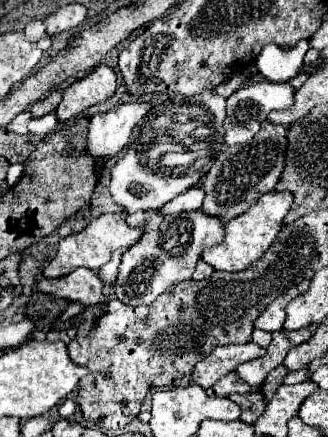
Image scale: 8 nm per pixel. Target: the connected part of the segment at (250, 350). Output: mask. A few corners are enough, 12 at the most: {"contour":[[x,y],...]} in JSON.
{"contour":[[256,343],[216,347],[196,363],[192,381],[214,385],[236,365],[266,355]]}

